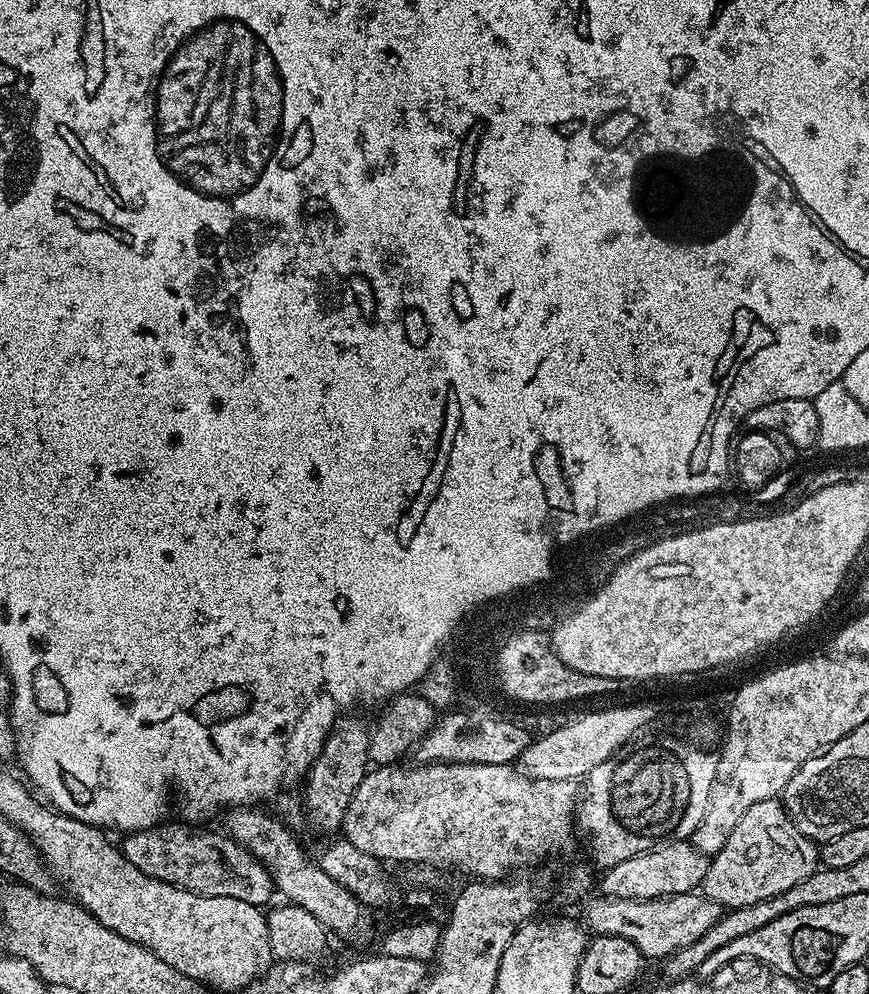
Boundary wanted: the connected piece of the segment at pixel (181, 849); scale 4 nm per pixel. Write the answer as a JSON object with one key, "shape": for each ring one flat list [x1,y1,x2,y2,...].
{"shape":[[181,825,157,826,129,833,120,844,121,852,138,870,159,881,178,885,204,897,241,899,256,907,265,907,264,904,274,896,275,884,260,860,223,833]]}

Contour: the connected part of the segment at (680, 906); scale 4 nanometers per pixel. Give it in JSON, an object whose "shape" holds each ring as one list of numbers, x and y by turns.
{"shape":[[696,890,660,896,657,900,599,899,587,901,589,904,584,912,583,923,597,936,626,938,626,942,638,946,641,957,653,956,657,962,690,946,690,942,698,942,698,938,702,938,702,934,706,934,706,930,710,930,710,926,714,926,714,922,718,922,722,915,720,905,707,900]]}

